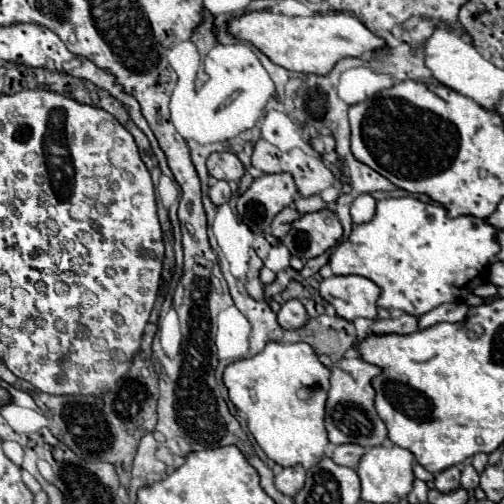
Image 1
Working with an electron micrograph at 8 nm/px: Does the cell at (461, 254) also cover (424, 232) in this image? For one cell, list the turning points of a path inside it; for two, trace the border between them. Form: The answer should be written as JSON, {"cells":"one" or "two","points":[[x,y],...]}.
{"cells":"one","points":[[459,253]]}

